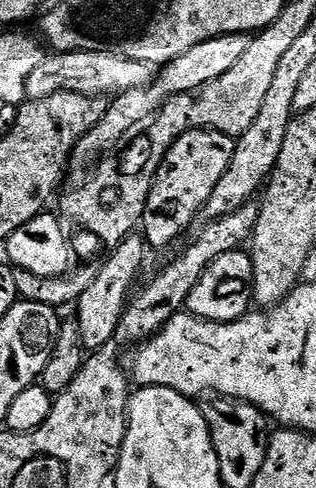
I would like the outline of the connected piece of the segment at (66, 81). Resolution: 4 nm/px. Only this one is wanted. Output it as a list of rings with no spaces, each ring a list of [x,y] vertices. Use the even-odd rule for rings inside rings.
[[[68,52],[51,54],[46,64],[35,69],[27,79],[25,96],[29,100],[46,98],[56,93],[86,94],[88,96],[119,95],[128,90],[143,89],[159,76],[159,66],[127,60],[116,53]]]

